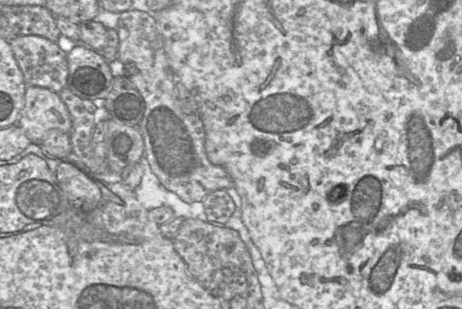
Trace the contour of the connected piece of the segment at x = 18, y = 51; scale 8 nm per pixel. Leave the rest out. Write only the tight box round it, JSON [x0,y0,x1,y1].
[9,35,68,93]

